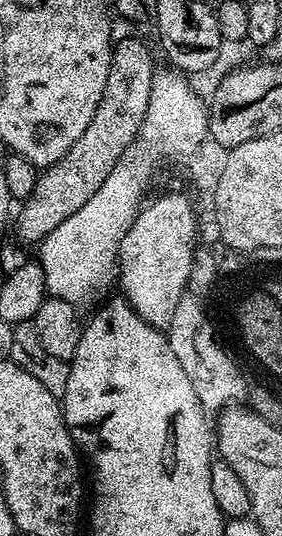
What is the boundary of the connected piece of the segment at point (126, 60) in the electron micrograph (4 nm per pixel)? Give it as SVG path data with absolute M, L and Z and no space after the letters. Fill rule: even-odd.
M123 39L114 44L111 49L111 64L109 65L109 77L105 81L105 93L97 105L97 113L93 113L93 121L89 121L89 129L79 140L71 146L69 153L65 153L63 159L58 159L54 165L46 168L40 174L37 185L29 198L22 200L17 211L17 223L19 219L19 235L27 243L38 244L61 221L73 217L101 185L105 185L105 177L113 173L113 169L119 164L119 158L125 153L125 149L139 136L139 130L144 123L145 113L148 112L149 101L152 97L152 81L157 74L157 66L153 63L153 57L148 47L139 39Z

